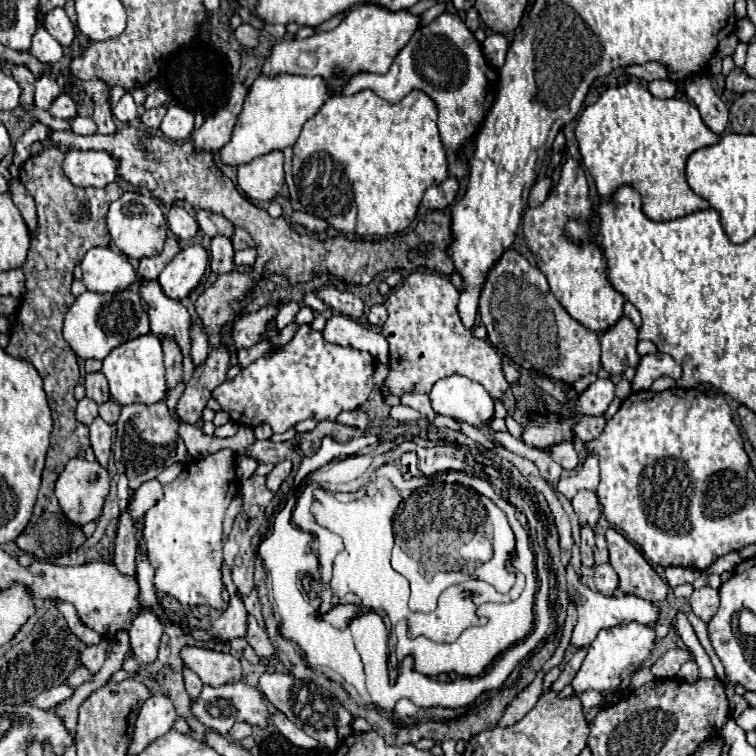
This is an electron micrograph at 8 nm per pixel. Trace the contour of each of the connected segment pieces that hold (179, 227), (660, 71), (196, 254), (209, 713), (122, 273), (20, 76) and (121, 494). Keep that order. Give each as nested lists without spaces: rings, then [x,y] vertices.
[[[172,206],[168,212],[168,226],[180,240],[190,240],[198,232],[198,222],[182,206]]]
[[[646,62],[646,64],[638,64],[638,66],[628,66],[626,74],[634,76],[634,78],[640,78],[640,80],[646,80],[646,82],[656,80],[656,78],[668,78],[668,70],[658,62]]]
[[[192,244],[174,256],[174,260],[158,276],[158,282],[168,298],[182,300],[198,286],[206,268],[208,252],[200,244]]]
[[[244,682],[224,684],[218,688],[204,686],[200,696],[196,700],[192,700],[190,710],[206,728],[210,728],[222,736],[228,736],[228,730],[234,726],[234,722],[248,722],[248,724],[256,724],[262,728],[268,724],[268,708],[264,704],[264,694]]]
[[[90,248],[82,260],[82,282],[90,292],[122,292],[132,286],[136,272],[130,260],[112,248]]]
[[[14,64],[12,68],[10,68],[10,72],[12,72],[12,76],[16,78],[16,82],[20,84],[20,88],[22,88],[22,98],[20,98],[20,104],[28,110],[30,106],[32,106],[32,94],[34,94],[34,74],[26,68],[26,66],[22,66],[22,64]]]
[[[120,474],[120,478],[118,478],[117,496],[122,514],[127,509],[128,498],[130,498],[130,488],[128,488],[128,480],[126,480],[126,476],[124,476],[124,474]]]

